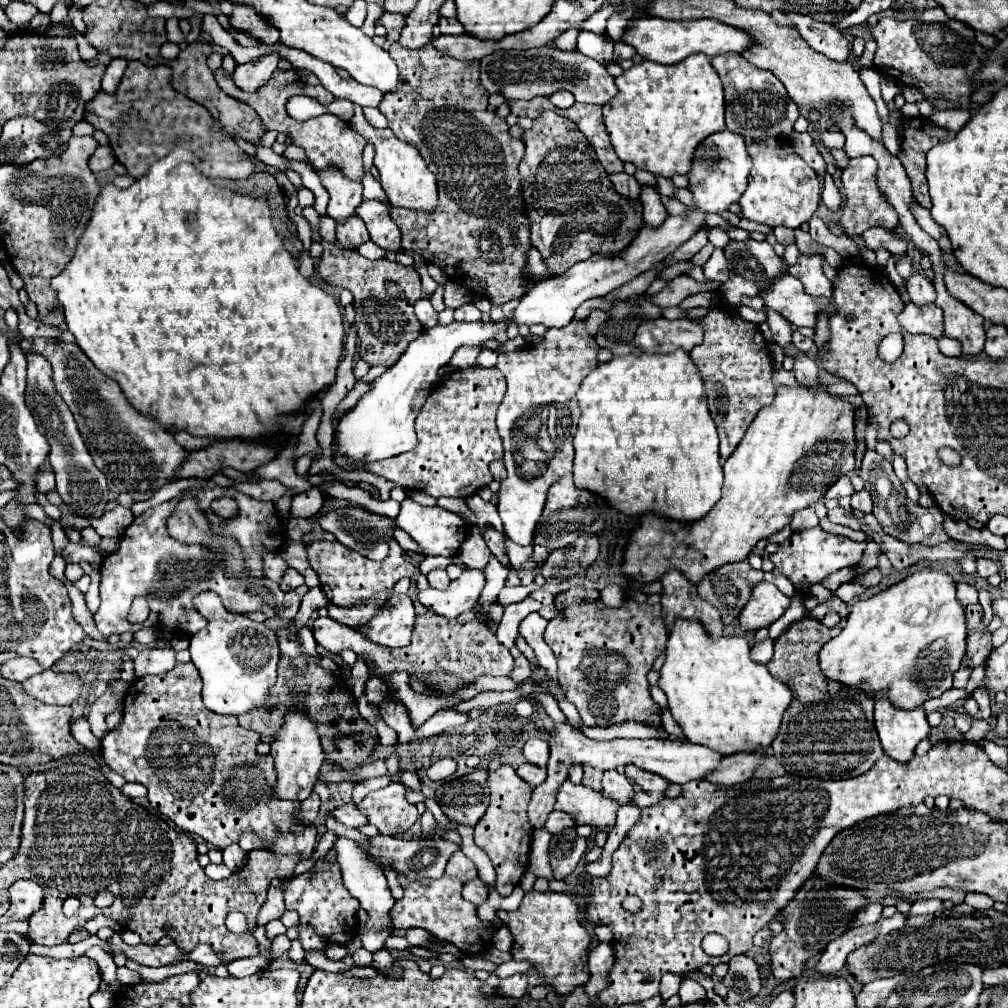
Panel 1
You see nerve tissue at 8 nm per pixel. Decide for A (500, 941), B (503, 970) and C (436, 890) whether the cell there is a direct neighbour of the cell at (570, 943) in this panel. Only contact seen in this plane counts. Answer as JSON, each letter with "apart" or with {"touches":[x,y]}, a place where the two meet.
{"A":{"touches":[511,934]},"B":{"touches":[525,960]},"C":{"touches":[500,919]}}

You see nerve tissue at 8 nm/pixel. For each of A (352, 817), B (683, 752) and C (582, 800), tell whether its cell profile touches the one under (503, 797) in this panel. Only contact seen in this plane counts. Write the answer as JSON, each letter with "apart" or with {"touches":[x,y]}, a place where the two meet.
{"A":"apart","B":{"touches":[527,811]},"C":"apart"}

